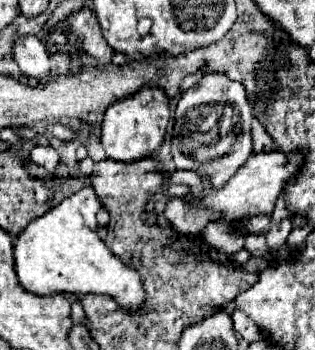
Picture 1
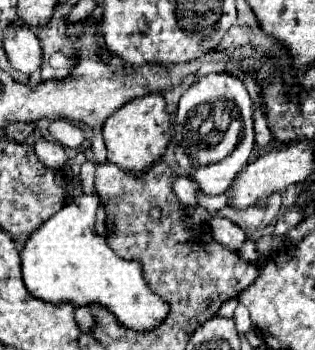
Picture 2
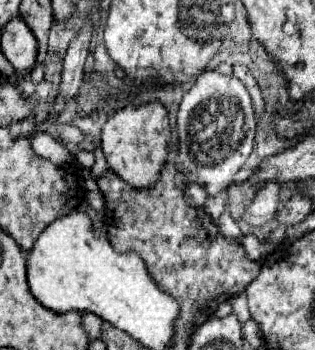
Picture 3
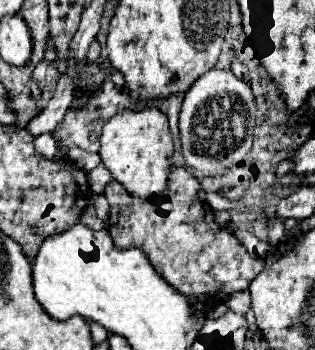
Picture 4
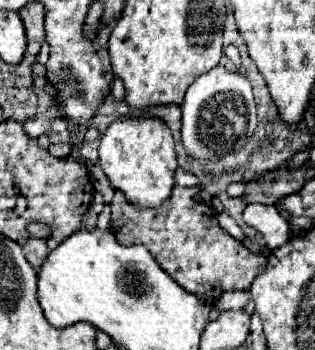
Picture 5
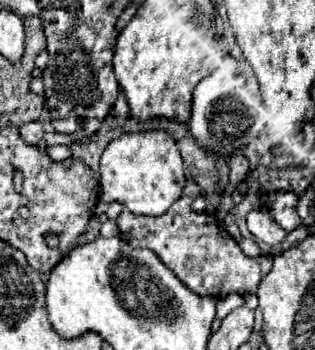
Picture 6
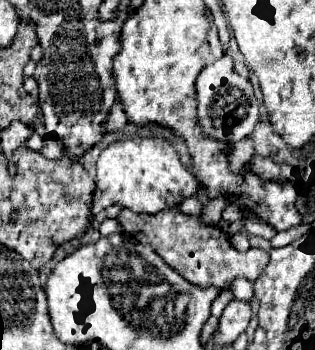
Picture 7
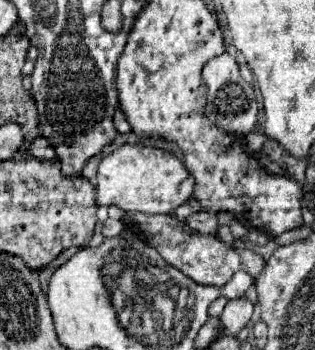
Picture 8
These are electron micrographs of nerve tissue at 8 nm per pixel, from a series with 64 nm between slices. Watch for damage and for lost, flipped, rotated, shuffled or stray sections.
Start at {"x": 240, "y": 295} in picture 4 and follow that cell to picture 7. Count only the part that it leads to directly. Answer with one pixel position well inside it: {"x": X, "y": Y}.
{"x": 225, "y": 297}

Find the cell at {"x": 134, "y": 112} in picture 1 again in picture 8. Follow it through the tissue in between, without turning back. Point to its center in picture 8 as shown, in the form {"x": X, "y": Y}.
{"x": 141, "y": 179}

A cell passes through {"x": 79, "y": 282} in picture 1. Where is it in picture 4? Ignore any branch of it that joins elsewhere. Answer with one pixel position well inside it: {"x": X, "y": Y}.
{"x": 79, "y": 272}

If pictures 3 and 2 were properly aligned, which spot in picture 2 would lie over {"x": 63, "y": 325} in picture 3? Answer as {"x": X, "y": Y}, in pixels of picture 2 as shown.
{"x": 63, "y": 325}

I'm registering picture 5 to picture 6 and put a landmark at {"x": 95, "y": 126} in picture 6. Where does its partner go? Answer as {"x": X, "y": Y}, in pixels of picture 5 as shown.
{"x": 92, "y": 122}

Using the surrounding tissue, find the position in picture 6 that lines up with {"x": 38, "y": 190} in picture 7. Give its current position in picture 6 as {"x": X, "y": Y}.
{"x": 41, "y": 194}

